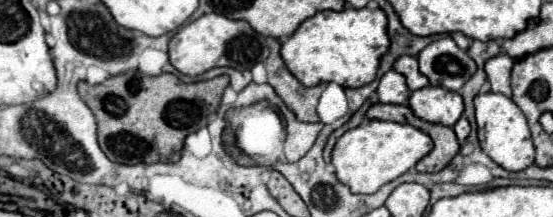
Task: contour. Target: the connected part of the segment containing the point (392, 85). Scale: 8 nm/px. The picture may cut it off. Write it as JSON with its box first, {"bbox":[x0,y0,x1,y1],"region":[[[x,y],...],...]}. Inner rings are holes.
{"bbox":[377,70,411,104],"region":[[[389,70],[377,88],[379,100],[385,104],[407,104],[411,90],[407,90],[407,82],[403,82],[403,74],[397,70]]]}

